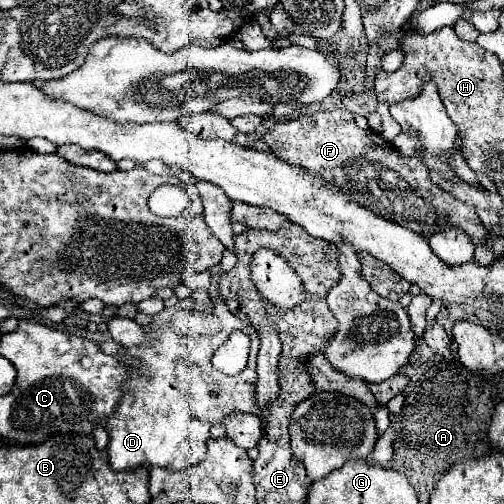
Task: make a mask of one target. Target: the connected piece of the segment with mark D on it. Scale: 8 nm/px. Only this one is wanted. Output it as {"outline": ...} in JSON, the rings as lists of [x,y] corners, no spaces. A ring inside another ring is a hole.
{"outline":[[[192,299],[178,301],[162,313],[156,313],[148,331],[158,333],[158,337],[144,347],[126,347],[126,355],[140,361],[142,367],[128,369],[128,379],[122,383],[126,393],[118,401],[114,415],[106,421],[110,437],[108,453],[114,471],[138,465],[160,465],[174,471],[188,469],[206,455],[212,425],[222,423],[230,413],[260,413],[254,399],[260,339],[258,333],[250,329],[250,323],[240,321],[223,302],[216,299],[210,301],[210,305],[196,305]],[[236,329],[250,337],[248,365],[240,375],[228,377],[214,369],[210,359]]]}

